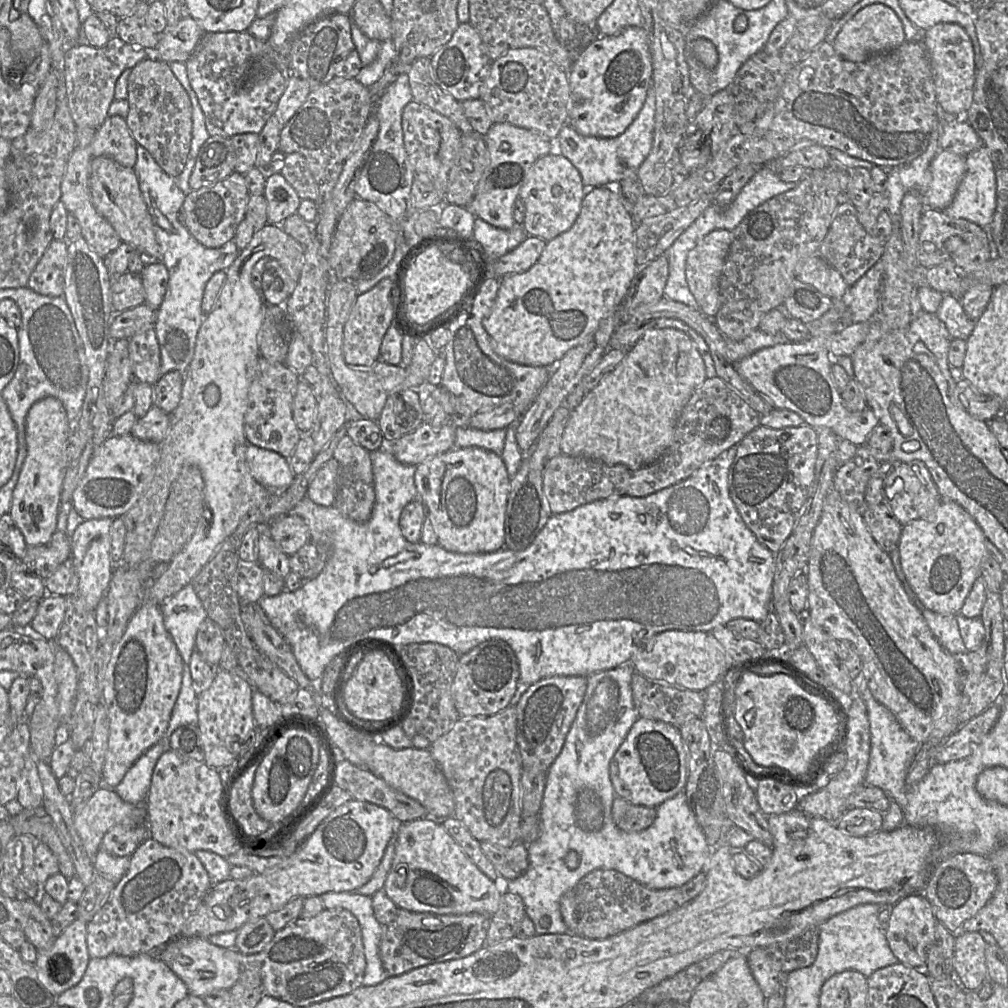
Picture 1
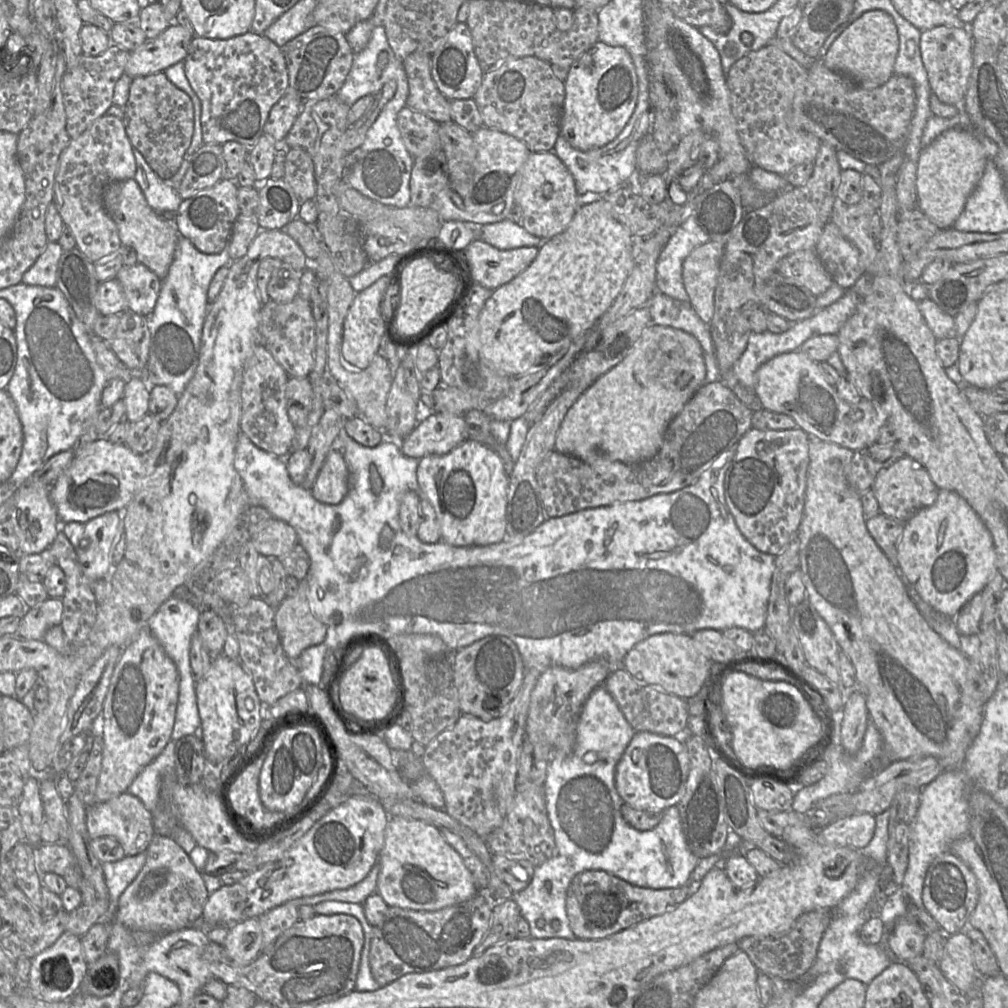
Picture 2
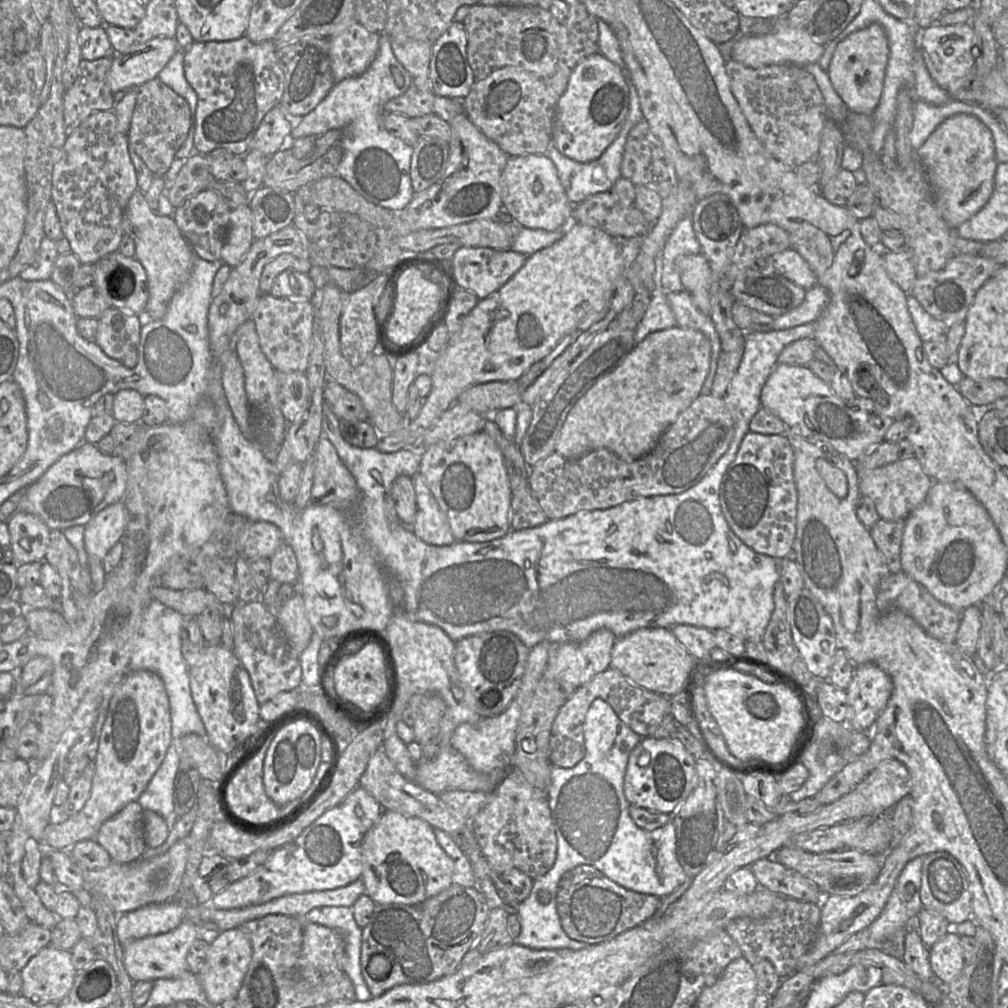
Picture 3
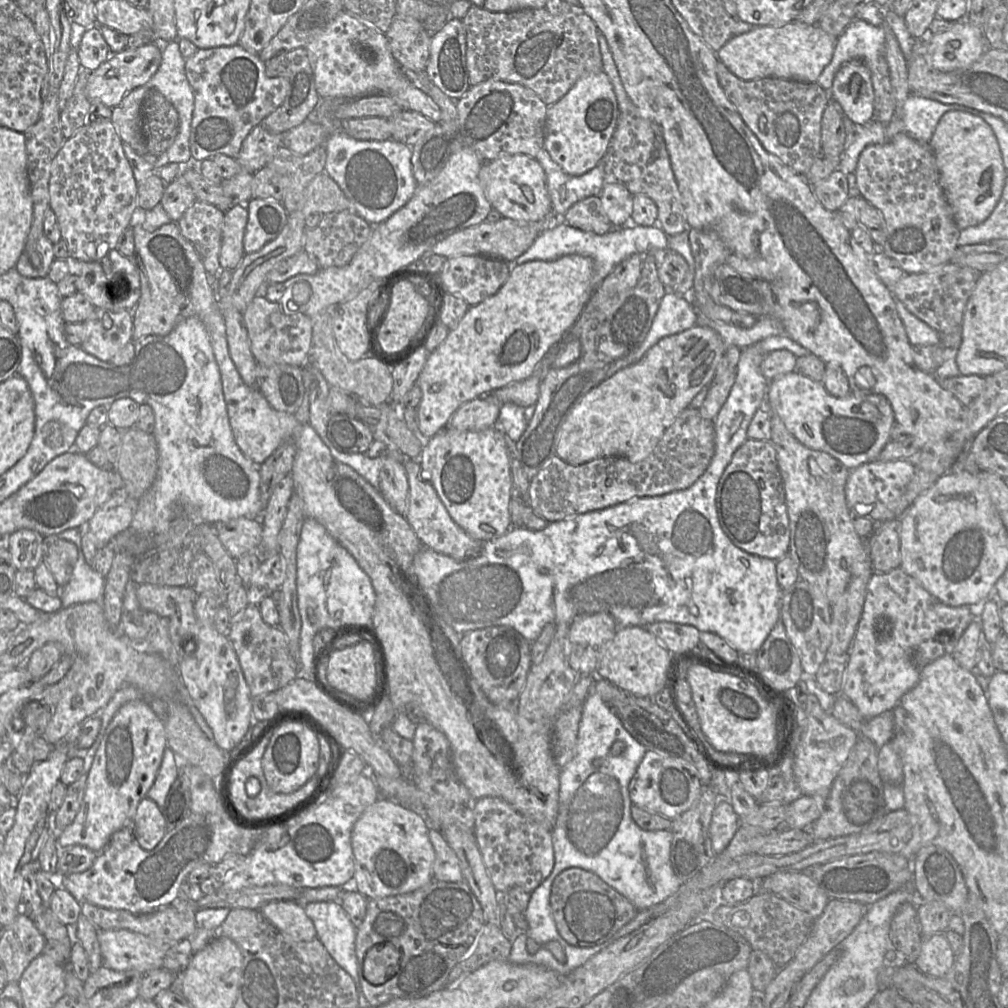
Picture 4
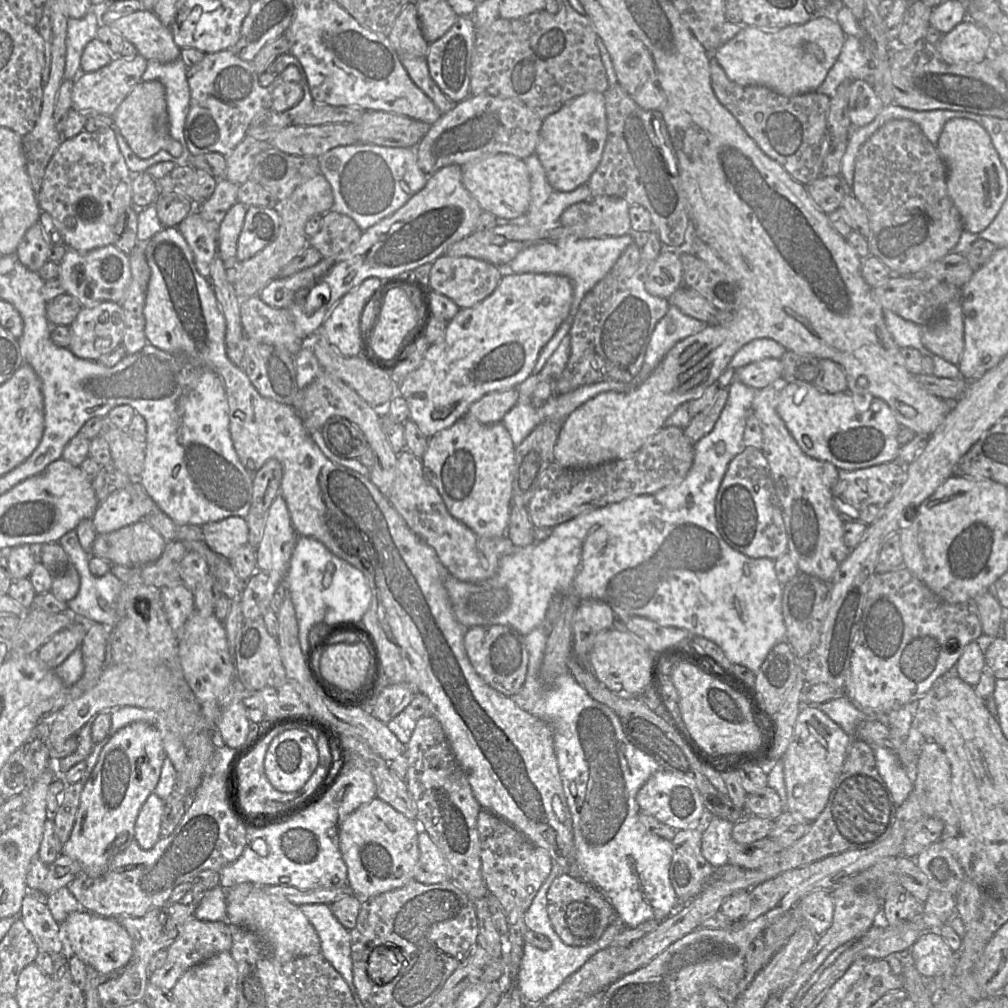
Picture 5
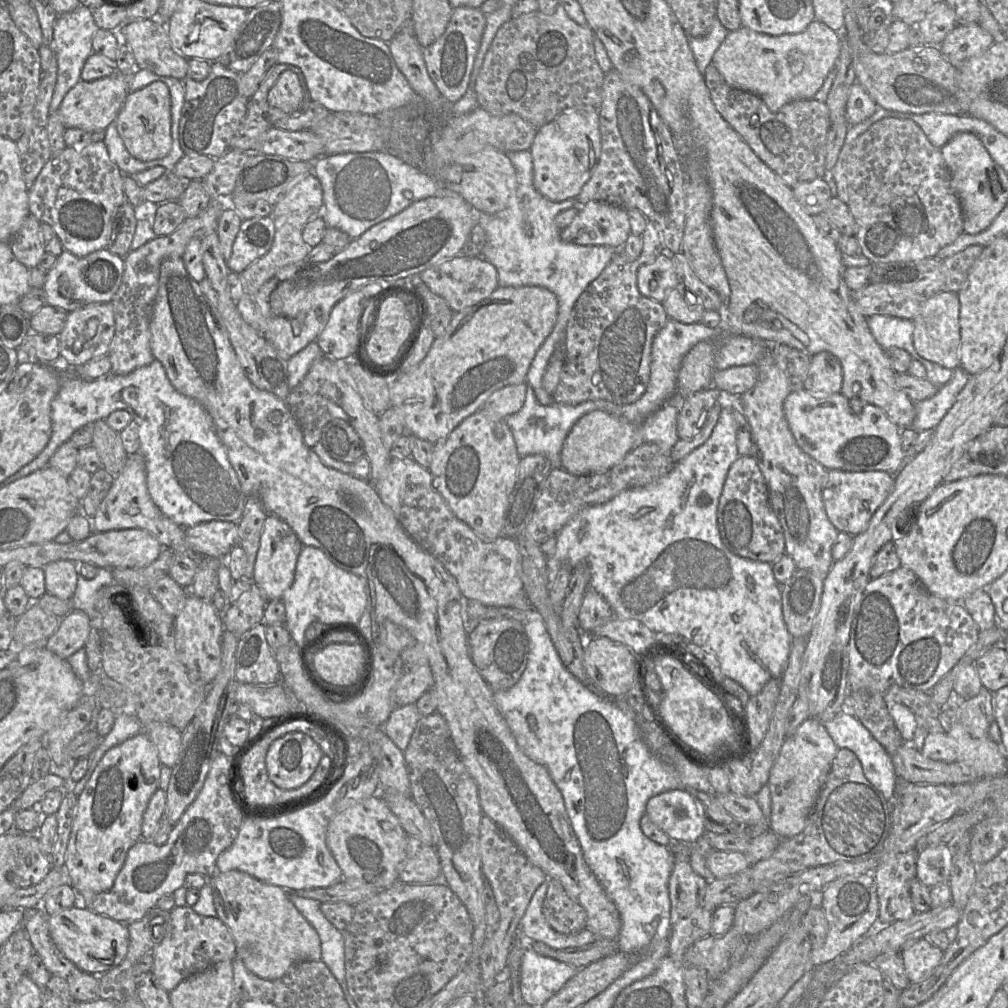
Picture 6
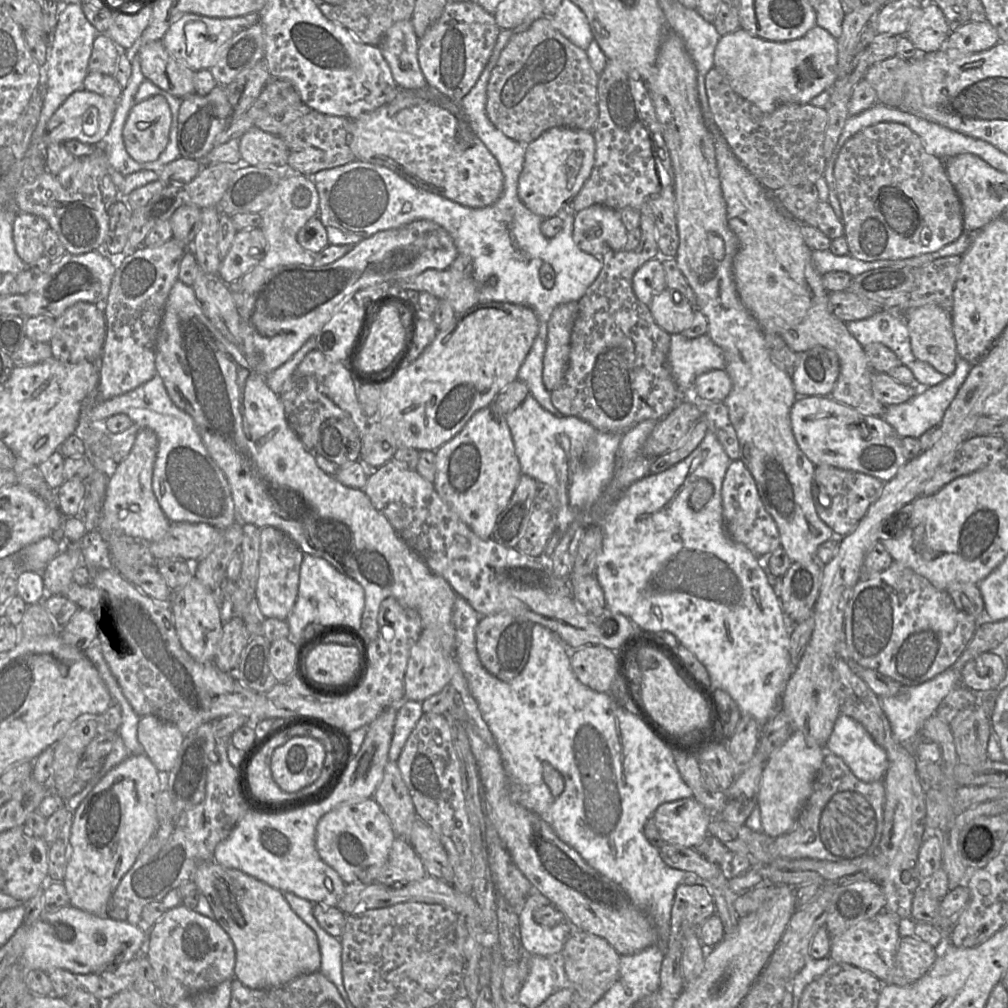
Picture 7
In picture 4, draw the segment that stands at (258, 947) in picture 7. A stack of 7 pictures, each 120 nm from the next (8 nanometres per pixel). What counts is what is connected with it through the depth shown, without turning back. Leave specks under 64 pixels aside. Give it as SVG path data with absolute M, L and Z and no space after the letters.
M272 901L259 911L280 932L294 941L307 942L317 937L314 924L306 915L304 906L296 901Z

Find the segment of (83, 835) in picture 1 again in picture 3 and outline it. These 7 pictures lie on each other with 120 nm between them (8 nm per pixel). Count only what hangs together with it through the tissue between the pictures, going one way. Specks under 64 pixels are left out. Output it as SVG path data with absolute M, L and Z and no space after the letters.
M137 801L130 802L103 822L95 840L114 862L127 863L138 859L147 846L140 804Z

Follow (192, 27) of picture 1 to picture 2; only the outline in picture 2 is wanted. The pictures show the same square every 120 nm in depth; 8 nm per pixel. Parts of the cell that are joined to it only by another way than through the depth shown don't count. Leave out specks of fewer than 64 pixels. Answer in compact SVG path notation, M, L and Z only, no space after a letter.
M171 22L170 26L152 40L147 40L142 46L132 51L125 66L125 74L130 77L149 76L158 72L164 72L170 66L184 61L189 52L189 47L194 33L178 24Z

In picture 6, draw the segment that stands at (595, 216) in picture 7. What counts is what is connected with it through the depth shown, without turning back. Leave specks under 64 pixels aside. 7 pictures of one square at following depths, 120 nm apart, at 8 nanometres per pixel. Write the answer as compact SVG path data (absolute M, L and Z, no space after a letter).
M589 201L580 206L579 212L566 228L560 231L560 239L577 245L604 245L620 249L631 234L626 209L602 201Z

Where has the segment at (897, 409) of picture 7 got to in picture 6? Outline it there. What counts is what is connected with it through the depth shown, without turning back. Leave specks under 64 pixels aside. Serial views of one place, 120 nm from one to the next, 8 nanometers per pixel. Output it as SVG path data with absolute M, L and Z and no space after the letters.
M961 367L954 370L950 381L940 386L932 397L915 403L916 415L911 428L917 433L934 430L967 384L970 375Z

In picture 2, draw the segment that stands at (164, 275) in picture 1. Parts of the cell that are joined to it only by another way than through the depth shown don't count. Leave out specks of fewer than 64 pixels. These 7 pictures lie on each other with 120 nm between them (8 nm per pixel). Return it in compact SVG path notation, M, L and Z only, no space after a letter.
M144 264L125 266L116 278L121 283L127 302L127 310L143 317L152 314L162 288L162 280Z

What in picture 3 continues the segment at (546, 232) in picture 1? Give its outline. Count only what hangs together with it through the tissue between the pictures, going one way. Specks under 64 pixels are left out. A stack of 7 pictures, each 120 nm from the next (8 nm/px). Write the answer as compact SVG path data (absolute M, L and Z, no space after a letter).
M545 154L510 156L500 177L501 200L515 223L529 229L564 230L571 224L572 204L563 188L557 169Z

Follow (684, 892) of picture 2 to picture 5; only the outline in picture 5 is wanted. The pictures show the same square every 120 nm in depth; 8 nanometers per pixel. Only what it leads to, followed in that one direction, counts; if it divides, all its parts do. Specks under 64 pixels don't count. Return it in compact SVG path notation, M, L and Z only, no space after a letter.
M568 874L557 877L549 887L547 912L554 930L569 946L587 946L598 941L605 930L618 919L611 902L599 889L588 881Z

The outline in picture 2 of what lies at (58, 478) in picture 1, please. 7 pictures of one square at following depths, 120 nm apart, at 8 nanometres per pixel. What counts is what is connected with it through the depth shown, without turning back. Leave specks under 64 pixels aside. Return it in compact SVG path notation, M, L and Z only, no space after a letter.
M23 483L11 496L15 497L15 505L8 520L12 523L17 537L20 554L36 554L49 548L57 536L57 531L60 531L58 515L49 498L51 488Z

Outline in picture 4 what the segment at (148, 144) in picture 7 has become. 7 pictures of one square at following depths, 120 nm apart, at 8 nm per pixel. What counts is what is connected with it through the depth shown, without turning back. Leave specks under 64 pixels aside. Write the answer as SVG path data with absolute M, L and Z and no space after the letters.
M143 85L130 91L112 108L111 116L122 142L129 144L140 155L147 155L142 132L141 105L148 90Z

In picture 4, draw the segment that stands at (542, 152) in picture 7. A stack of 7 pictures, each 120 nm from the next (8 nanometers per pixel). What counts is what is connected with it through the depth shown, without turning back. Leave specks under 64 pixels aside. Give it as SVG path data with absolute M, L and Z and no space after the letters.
M606 73L583 76L560 100L548 106L543 147L565 173L582 175L594 168L606 153L618 114L616 95Z

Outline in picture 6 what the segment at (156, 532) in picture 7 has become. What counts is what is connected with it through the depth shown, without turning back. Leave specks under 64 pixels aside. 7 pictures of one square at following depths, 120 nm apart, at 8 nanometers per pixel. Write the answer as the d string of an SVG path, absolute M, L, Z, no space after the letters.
M138 452L128 455L124 468L115 476L106 497L90 519L94 532L131 528L144 529L151 533L164 548L175 553L195 555L186 543L185 528L165 516L151 499L147 489L145 459Z

